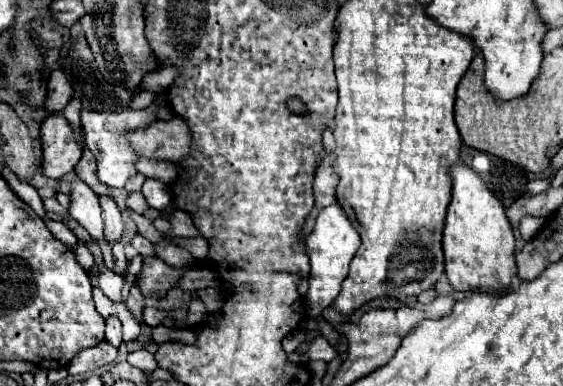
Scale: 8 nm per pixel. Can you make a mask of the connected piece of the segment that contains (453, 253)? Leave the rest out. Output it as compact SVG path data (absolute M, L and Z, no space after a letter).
M454 163L450 175L454 187L442 239L448 281L456 291L504 293L516 275L514 233L504 207L470 167Z

